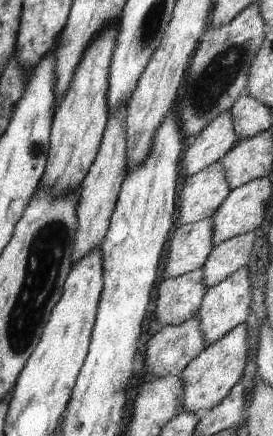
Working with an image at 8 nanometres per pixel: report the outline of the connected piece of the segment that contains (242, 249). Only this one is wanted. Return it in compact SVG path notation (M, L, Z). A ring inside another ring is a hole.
M248 232L214 246L203 265L203 284L208 288L228 279L236 270L246 268L256 234Z

